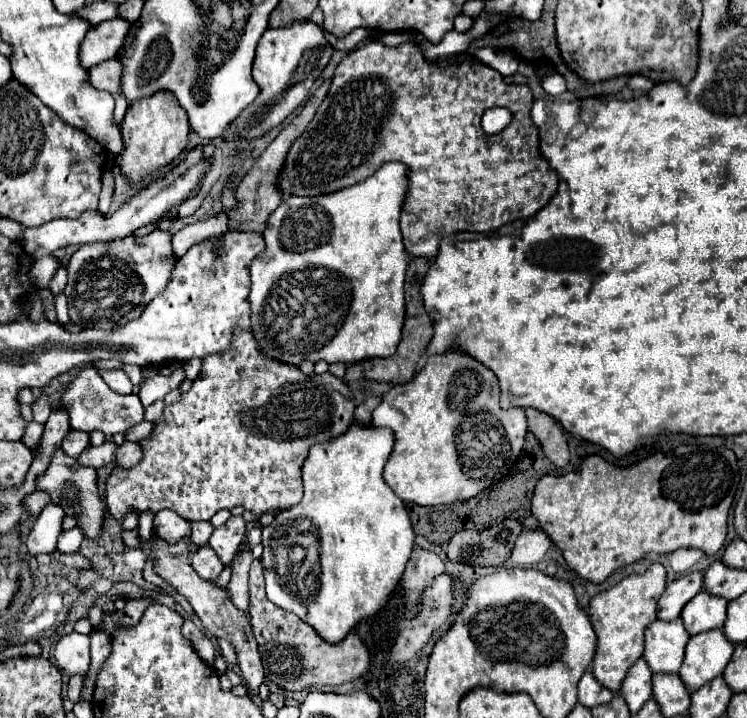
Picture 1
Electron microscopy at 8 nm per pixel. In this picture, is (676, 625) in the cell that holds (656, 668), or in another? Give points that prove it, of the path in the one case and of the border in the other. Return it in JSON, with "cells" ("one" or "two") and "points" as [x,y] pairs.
{"cells":"one","points":[[663,663],[675,647]]}

